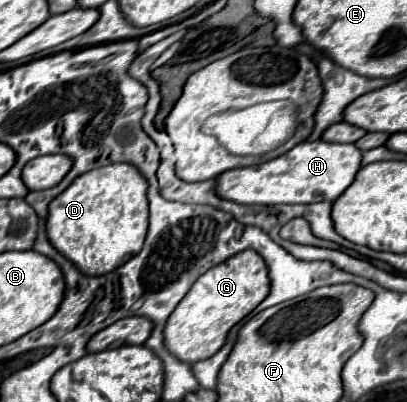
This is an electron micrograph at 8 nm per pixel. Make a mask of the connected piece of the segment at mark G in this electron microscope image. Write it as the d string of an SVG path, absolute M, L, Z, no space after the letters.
M243 250L223 264L209 268L189 288L165 326L165 346L175 358L195 364L221 350L227 332L241 322L269 294L269 276L263 258L255 250Z

